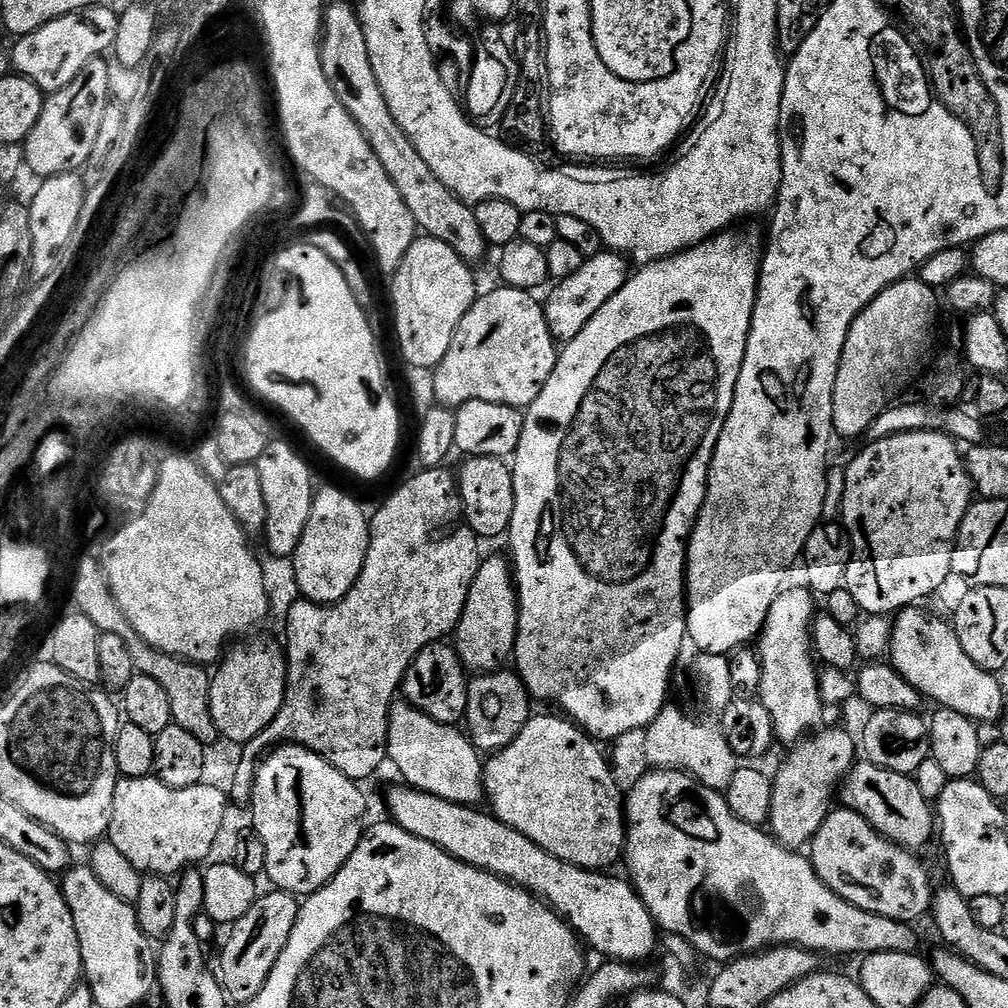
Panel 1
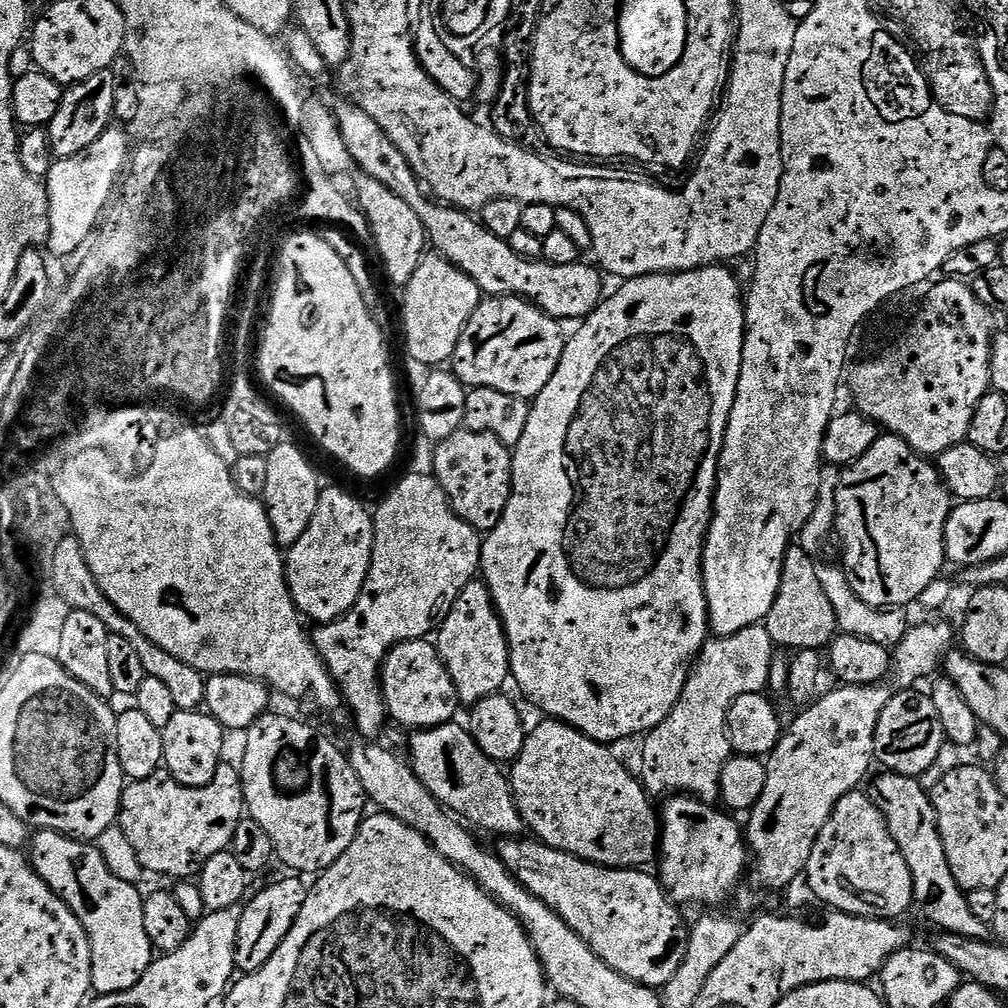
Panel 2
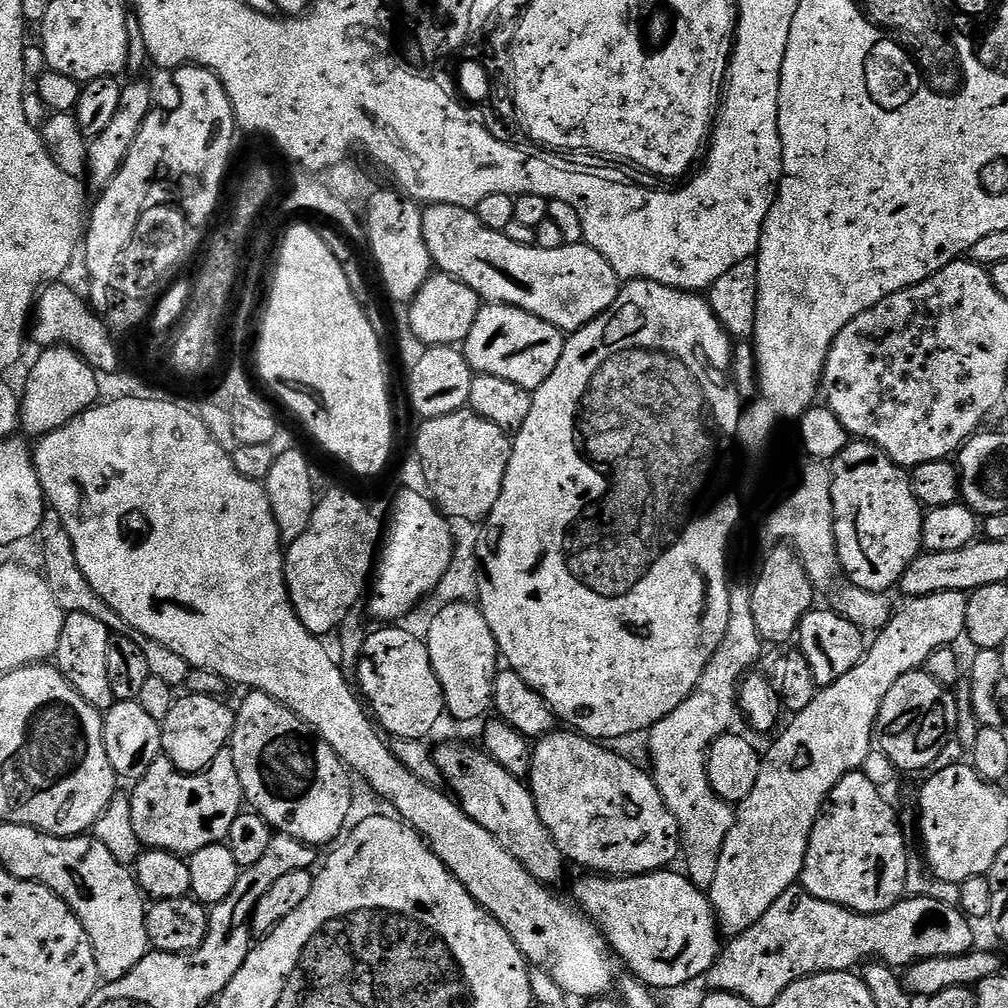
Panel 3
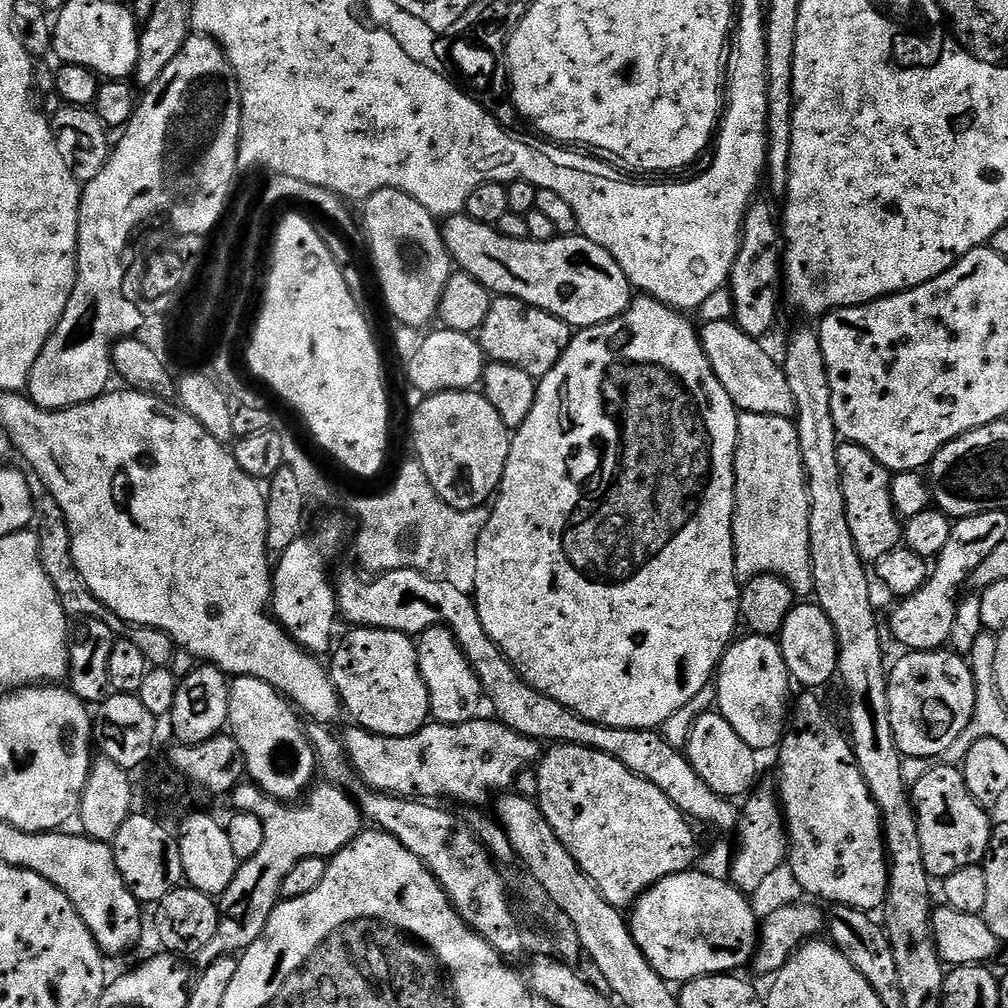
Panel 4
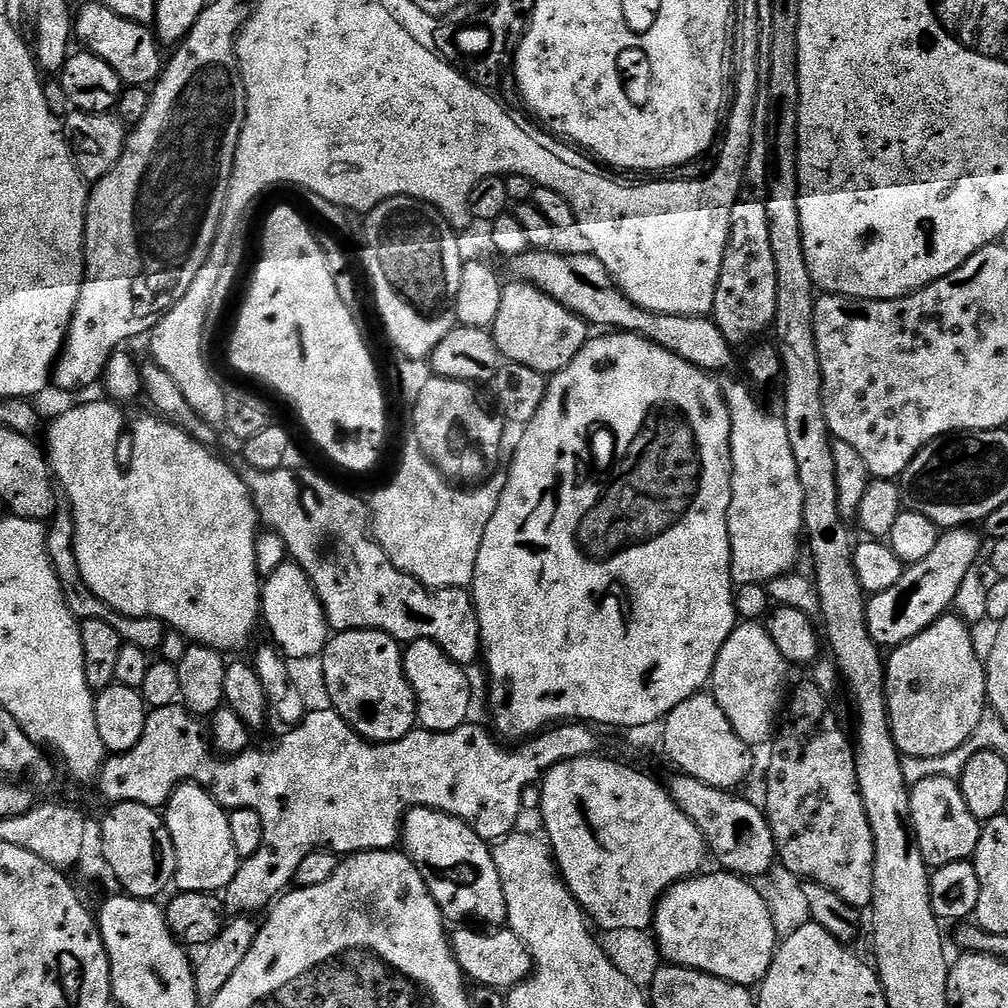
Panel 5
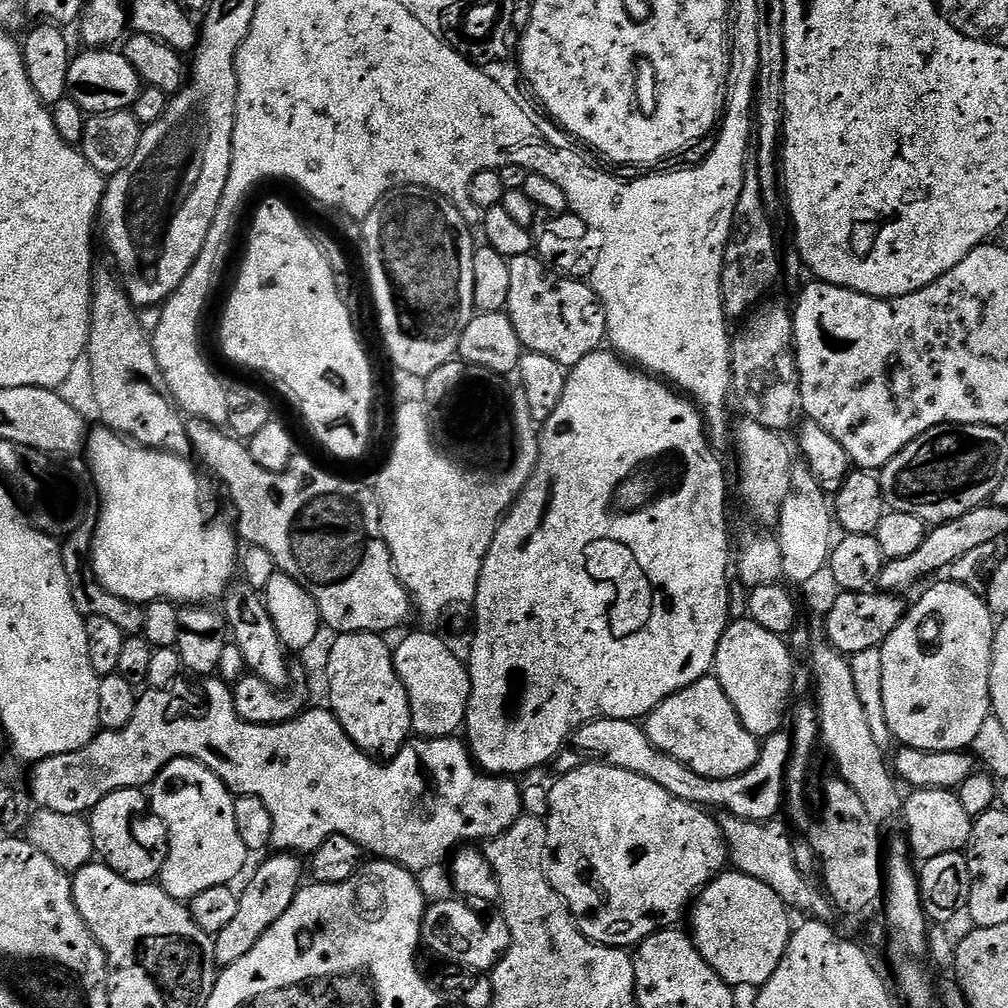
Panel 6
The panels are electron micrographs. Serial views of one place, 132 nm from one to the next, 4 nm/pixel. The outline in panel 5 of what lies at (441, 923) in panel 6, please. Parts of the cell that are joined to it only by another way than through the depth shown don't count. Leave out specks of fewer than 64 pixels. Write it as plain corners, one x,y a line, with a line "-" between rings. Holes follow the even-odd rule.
476,926
457,928
460,929
456,933
453,931
450,936
452,953
465,977
473,985
511,990
531,976
532,956
525,948
522,938
511,928
507,926
496,926
491,930
481,930

